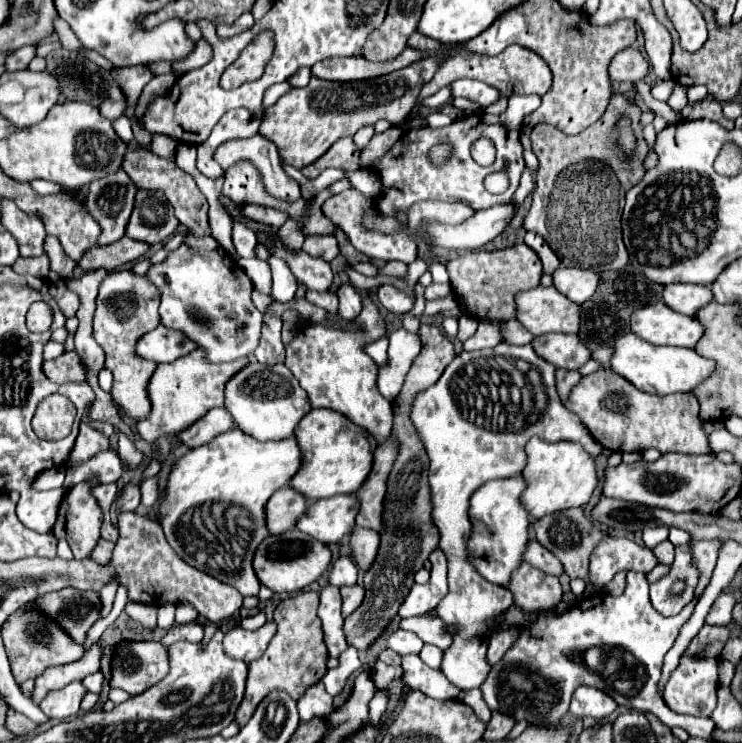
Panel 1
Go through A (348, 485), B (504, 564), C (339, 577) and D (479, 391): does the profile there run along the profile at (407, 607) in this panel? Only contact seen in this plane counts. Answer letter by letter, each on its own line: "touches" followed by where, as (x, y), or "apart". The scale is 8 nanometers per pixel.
A: apart
B: apart
C: apart
D: touches (446, 575)

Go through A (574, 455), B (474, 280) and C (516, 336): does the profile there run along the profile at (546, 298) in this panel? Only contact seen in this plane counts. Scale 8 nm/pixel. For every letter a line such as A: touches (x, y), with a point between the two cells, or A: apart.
A: apart
B: touches (516, 294)
C: touches (524, 327)

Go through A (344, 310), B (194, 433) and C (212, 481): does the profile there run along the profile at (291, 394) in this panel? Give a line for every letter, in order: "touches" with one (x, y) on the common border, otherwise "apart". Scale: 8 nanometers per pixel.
A: apart
B: touches (230, 415)
C: touches (258, 439)

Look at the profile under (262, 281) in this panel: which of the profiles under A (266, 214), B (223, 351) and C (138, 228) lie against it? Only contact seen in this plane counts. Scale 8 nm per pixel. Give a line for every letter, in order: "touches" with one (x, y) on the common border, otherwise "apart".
A: apart
B: touches (246, 274)
C: apart

